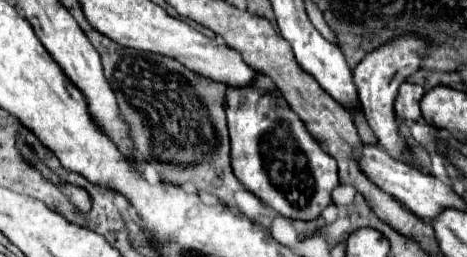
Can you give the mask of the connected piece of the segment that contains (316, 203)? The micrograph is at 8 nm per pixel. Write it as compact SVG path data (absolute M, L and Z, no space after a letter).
M266 77L254 85L254 89L234 89L228 87L226 95L226 115L230 129L230 163L238 181L252 191L258 199L270 205L274 211L288 219L318 219L320 213L332 203L332 189L338 185L338 167L334 157L330 157L314 137L310 137L302 119L286 105L286 101L272 101L270 89L278 91L274 83Z

